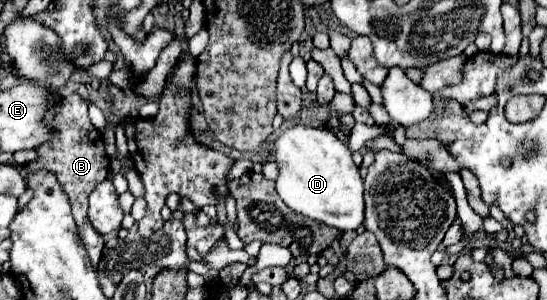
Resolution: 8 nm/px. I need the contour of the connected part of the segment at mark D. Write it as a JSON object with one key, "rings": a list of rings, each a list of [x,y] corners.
{"rings":[[[292,124],[276,138],[272,156],[278,164],[276,192],[288,208],[338,230],[356,230],[362,226],[362,178],[346,144],[334,132],[326,128]]]}

